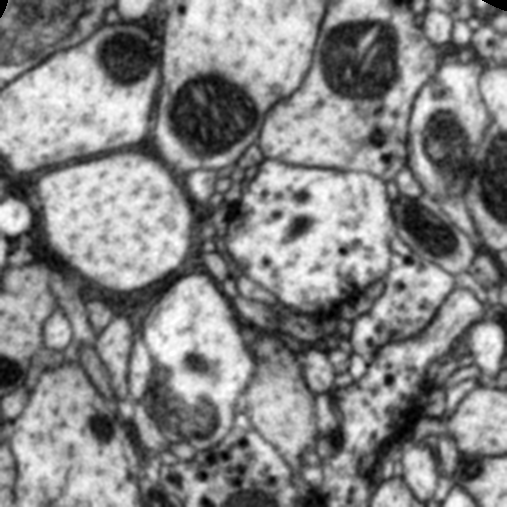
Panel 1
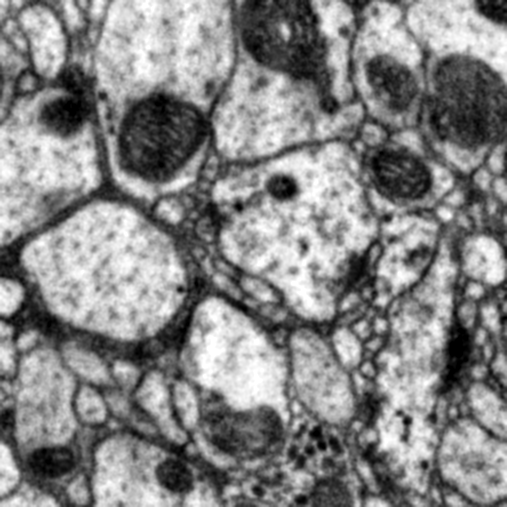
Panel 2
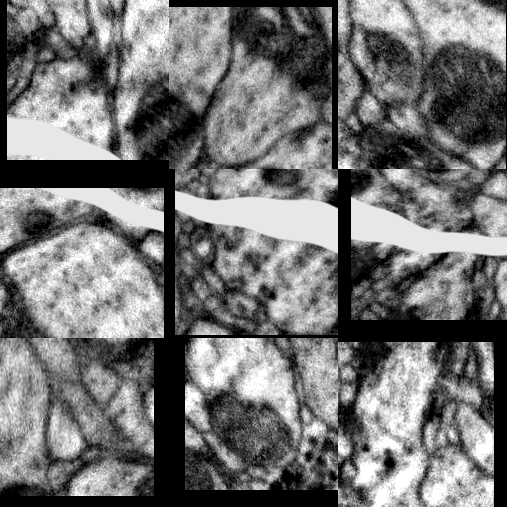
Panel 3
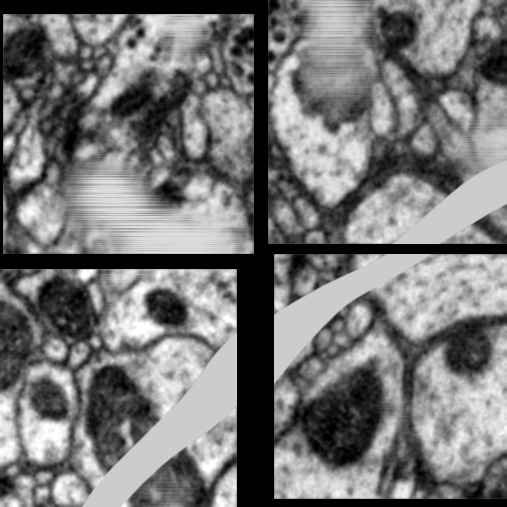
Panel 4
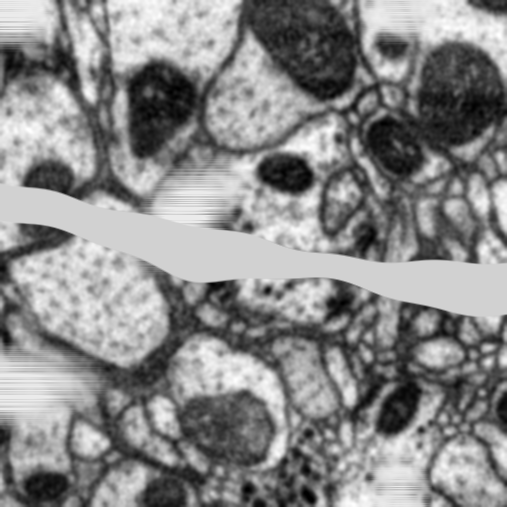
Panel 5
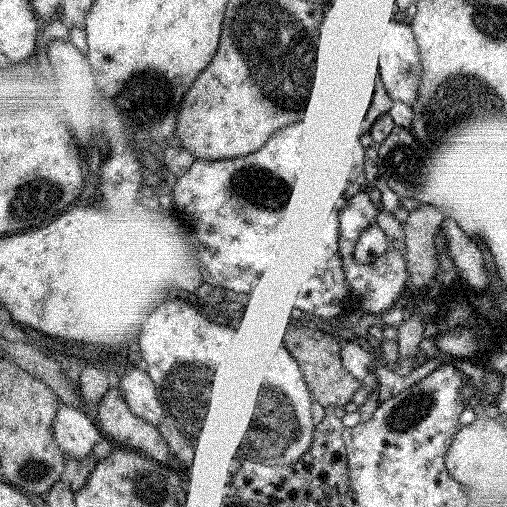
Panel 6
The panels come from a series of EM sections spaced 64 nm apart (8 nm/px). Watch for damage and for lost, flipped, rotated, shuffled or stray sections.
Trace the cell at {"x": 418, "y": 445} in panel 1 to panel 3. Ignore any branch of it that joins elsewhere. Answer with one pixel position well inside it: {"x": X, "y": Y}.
{"x": 476, "y": 437}

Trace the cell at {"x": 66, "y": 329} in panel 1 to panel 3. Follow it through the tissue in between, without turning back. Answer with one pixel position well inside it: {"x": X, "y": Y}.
{"x": 65, "y": 438}

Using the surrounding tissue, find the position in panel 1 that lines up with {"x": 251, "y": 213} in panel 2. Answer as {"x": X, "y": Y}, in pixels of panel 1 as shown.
{"x": 265, "y": 210}

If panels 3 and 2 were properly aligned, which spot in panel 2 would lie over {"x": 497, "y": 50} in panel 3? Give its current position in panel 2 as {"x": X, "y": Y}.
{"x": 493, "y": 64}

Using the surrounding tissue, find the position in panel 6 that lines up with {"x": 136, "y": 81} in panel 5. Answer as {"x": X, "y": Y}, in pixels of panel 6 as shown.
{"x": 119, "y": 93}

